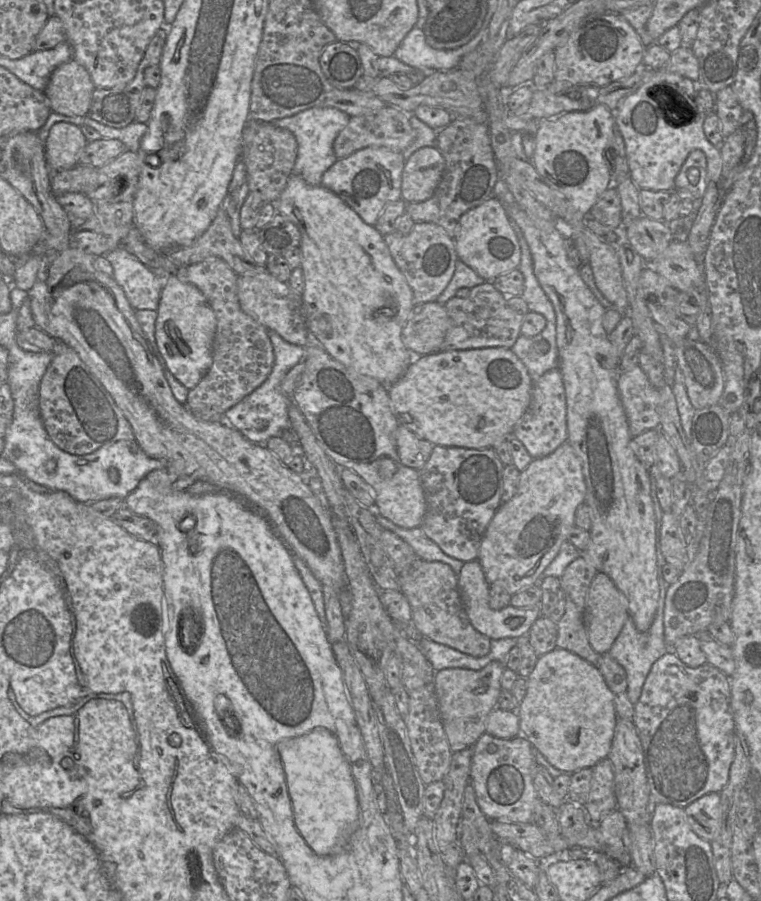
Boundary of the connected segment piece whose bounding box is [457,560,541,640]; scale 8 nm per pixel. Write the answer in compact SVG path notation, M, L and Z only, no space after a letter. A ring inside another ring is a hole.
M478 560L465 562L457 577L461 600L470 623L491 640L524 637L541 616L540 604L533 607L516 608L509 605L500 610L492 609L489 605L489 584Z

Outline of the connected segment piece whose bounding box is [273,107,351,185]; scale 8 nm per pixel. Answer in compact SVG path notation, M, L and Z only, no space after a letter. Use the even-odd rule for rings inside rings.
M314 107L276 120L273 124L291 131L297 141L298 150L293 174L301 176L310 185L320 185L323 173L338 160L333 150L333 143L350 118L337 108Z

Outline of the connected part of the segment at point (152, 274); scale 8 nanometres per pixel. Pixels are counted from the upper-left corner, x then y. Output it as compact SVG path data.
M118 247L105 254L113 267L113 278L123 289L134 310L156 310L165 276L143 264L126 248Z

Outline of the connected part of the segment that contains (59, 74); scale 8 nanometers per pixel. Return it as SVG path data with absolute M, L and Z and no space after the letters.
M72 58L52 72L44 93L52 112L83 116L87 115L94 89L85 67Z

